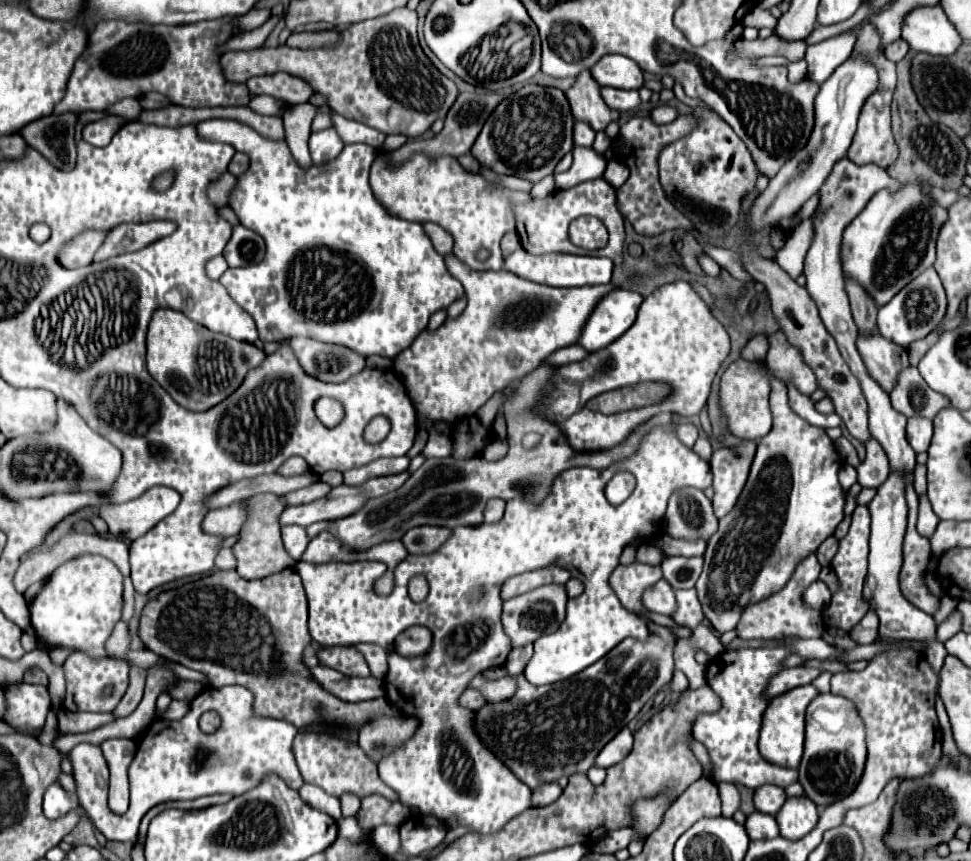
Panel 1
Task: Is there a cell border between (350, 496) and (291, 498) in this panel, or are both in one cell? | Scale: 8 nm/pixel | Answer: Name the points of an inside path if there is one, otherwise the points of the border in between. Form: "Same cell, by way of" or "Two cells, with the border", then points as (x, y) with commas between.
Two cells, with the border (286, 506), (302, 505), (313, 501), (317, 501), (317, 499), (327, 498), (327, 495), (330, 495), (330, 492), (333, 490), (333, 487)

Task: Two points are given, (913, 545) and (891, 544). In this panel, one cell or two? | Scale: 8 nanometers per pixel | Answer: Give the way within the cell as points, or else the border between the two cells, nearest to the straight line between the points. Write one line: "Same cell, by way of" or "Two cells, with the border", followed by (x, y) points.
Two cells, with the border (909, 481), (906, 488), (908, 523), (902, 548), (903, 564), (900, 572), (900, 588), (903, 595), (915, 607), (932, 615)

